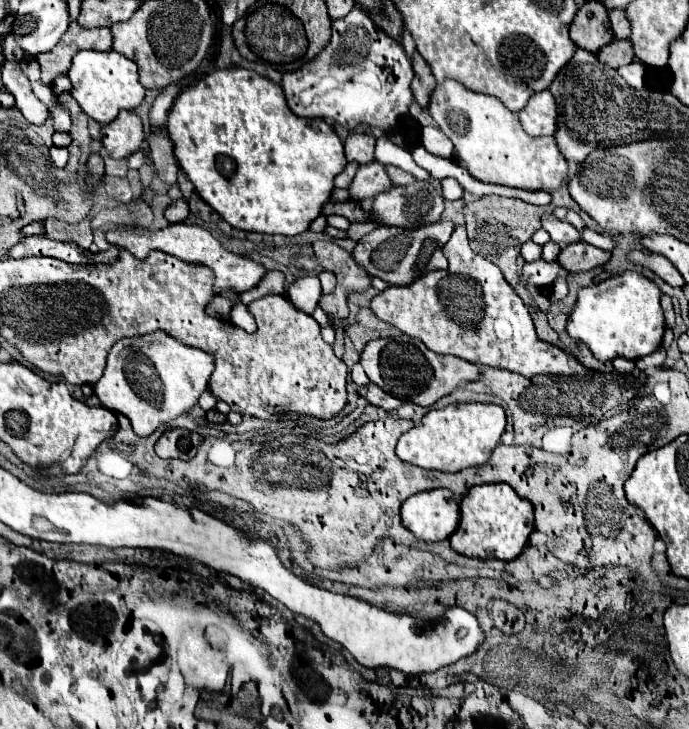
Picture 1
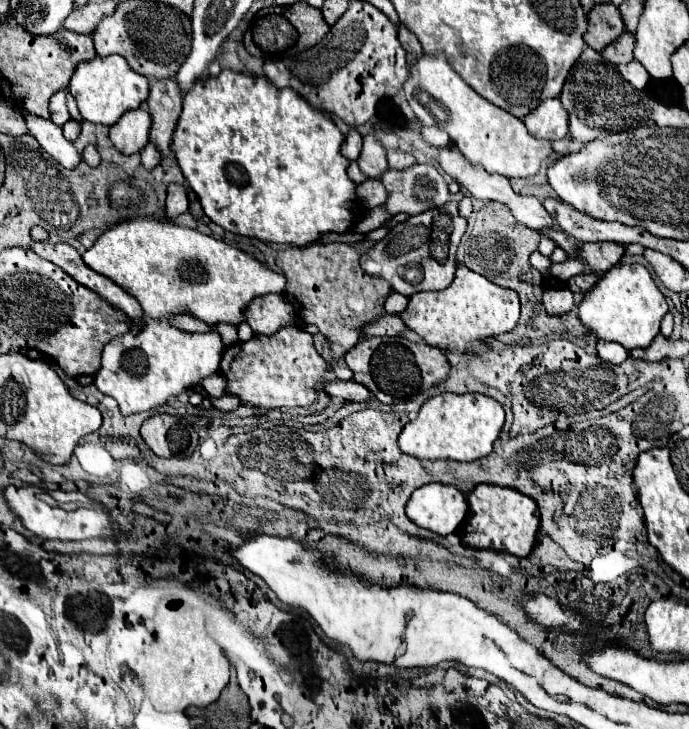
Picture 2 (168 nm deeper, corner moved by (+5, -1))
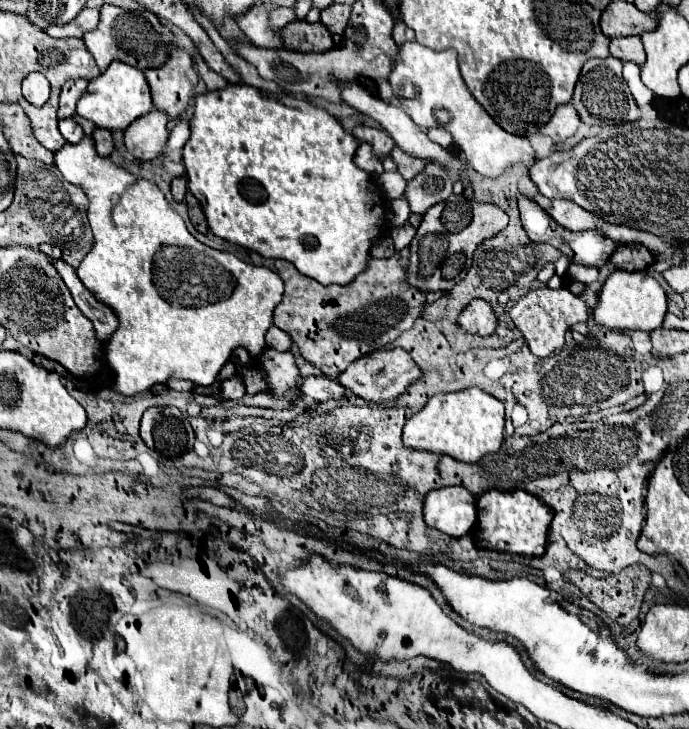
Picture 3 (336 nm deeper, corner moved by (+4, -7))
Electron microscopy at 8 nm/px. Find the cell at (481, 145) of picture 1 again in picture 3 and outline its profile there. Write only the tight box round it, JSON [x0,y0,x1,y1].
[388,42,534,176]

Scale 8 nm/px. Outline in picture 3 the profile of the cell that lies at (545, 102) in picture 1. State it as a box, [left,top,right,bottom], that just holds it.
[542,104,580,144]

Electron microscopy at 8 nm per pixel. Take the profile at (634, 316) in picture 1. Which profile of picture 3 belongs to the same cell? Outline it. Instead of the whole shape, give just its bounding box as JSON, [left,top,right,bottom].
[592,268,666,332]

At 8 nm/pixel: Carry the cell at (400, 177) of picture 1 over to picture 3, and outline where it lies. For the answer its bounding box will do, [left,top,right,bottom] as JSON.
[392,144,428,180]

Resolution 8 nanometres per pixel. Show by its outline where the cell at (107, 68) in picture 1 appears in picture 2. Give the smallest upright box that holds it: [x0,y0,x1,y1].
[69,54,149,126]

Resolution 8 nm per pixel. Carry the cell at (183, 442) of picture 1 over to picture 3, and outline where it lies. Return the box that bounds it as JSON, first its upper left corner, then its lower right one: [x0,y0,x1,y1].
[140,406,194,458]

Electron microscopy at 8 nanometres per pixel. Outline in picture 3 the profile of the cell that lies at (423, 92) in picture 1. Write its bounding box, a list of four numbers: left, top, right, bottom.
[394,20,414,46]

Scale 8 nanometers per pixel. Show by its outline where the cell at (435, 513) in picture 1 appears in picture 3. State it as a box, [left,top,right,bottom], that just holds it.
[424,486,476,536]

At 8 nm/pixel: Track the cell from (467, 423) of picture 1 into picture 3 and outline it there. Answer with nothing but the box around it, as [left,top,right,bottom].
[404,388,504,462]

